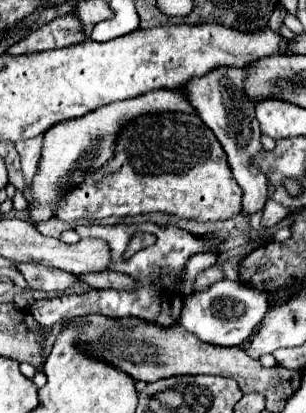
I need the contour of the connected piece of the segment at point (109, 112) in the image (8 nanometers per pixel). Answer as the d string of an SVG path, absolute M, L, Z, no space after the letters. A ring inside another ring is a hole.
M156 89L150 93L144 93L140 97L128 99L128 101L116 101L104 107L98 107L96 111L76 117L70 121L60 123L58 127L50 127L44 133L42 141L42 157L38 161L36 175L30 183L30 195L32 203L28 203L28 217L34 225L48 221L50 217L56 215L56 207L62 201L62 195L68 191L76 189L76 185L84 183L86 173L102 169L108 159L112 159L114 149L116 149L116 139L118 133L132 123L134 119L148 115L148 113L160 113L160 111L184 111L184 113L196 113L192 107L186 91L180 89Z

